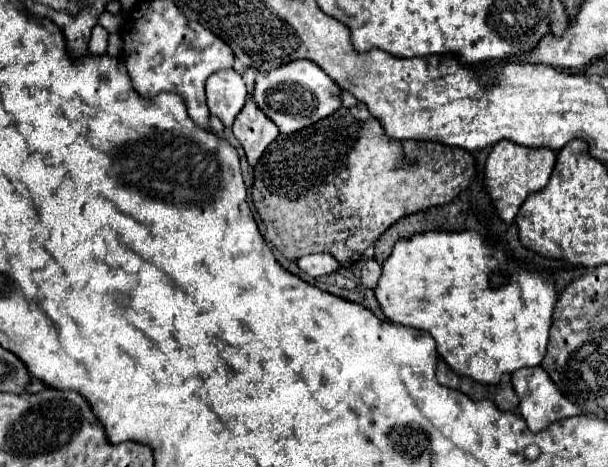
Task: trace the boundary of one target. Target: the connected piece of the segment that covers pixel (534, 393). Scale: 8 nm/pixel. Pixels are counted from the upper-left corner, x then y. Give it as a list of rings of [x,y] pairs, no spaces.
[[[537,366],[537,368],[521,368],[519,372],[515,372],[511,376],[511,384],[513,384],[513,388],[515,388],[517,396],[519,396],[519,414],[525,418],[531,432],[541,432],[541,430],[549,428],[553,422],[575,416],[575,414],[581,412],[579,406],[571,404],[557,390],[553,380],[547,376],[547,372],[541,366]]]

